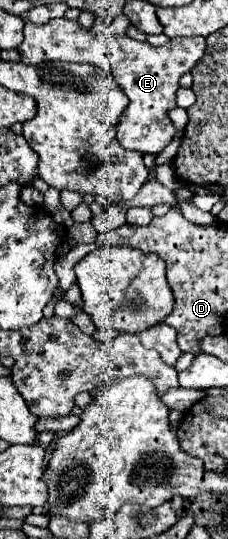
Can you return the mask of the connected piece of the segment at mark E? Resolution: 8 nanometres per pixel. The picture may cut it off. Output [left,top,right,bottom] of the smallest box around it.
[17,18,205,154]

